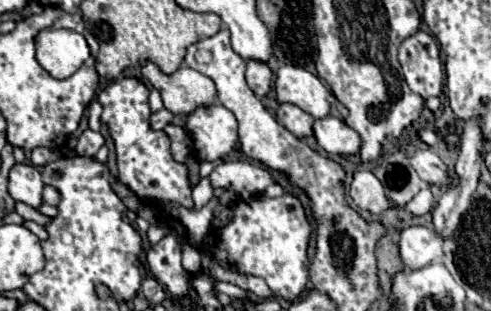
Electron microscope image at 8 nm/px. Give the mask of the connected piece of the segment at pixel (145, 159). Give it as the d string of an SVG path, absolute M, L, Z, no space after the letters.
M122 77L110 81L110 85L98 95L102 103L102 123L108 125L110 137L116 145L118 155L118 179L126 185L142 203L158 209L160 223L170 223L172 217L162 205L178 203L186 209L194 209L192 201L192 185L188 179L186 163L176 163L170 155L170 137L164 131L150 129L150 105L148 105L150 89L136 77Z

